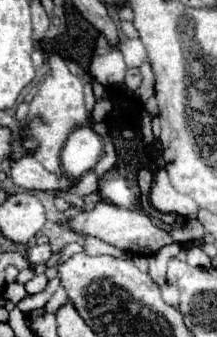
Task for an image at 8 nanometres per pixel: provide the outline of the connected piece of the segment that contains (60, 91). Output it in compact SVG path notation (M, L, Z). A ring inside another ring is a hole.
M50 54L48 58L50 64L50 76L44 80L44 84L40 86L38 94L34 96L34 100L30 102L30 112L28 112L28 122L22 126L22 130L30 130L30 134L40 142L40 148L34 152L36 160L52 172L62 172L60 166L60 152L62 146L68 138L68 134L72 132L72 128L86 124L88 116L86 116L86 108L84 108L84 94L82 94L82 84L84 80L72 76L66 68L66 62L58 56L58 54Z

